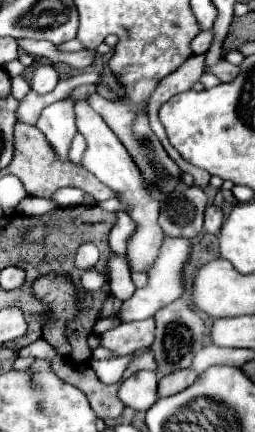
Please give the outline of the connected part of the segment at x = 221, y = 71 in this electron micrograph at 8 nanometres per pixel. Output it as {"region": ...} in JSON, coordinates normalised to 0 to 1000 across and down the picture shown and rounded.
{"region":[[[867,139],[851,153],[820,153],[812,167],[843,171],[867,190],[906,190],[906,181],[922,181],[922,171],[937,171],[937,157],[898,148],[890,139]]]}

